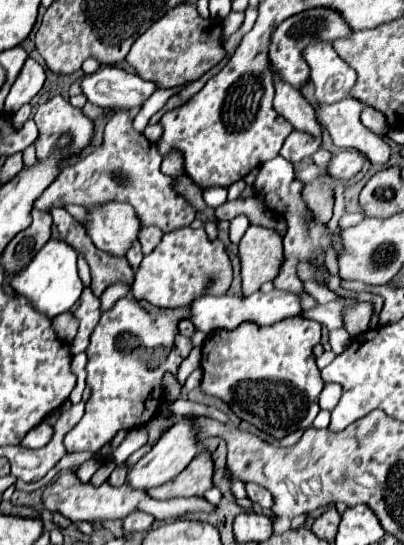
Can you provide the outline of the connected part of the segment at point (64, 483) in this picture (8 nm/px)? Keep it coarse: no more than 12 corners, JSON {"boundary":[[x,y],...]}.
{"boundary":[[64,471],[44,507],[72,523],[212,513],[202,497],[156,501],[128,485],[94,487]]}

